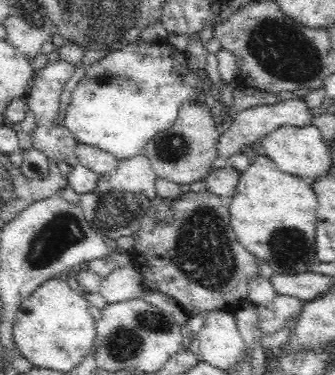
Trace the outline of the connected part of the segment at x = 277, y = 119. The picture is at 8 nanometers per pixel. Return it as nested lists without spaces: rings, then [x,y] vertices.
[[[299,98],[286,99],[276,105],[258,105],[238,113],[230,118],[232,125],[230,129],[219,134],[217,142],[217,157],[229,163],[230,158],[239,153],[242,146],[247,146],[254,142],[259,142],[265,135],[272,134],[276,129],[290,125],[291,127],[305,127],[313,123],[312,115],[309,119],[309,109],[305,102]]]

